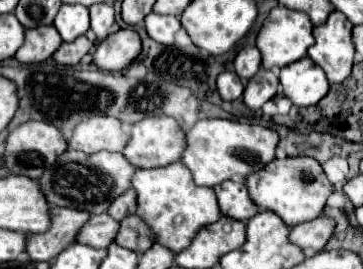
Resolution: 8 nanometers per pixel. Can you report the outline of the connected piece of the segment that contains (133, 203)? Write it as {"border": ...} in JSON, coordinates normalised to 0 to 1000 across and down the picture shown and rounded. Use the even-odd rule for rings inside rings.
{"border":[[[350,706],[339,714],[328,736],[317,736],[295,781],[295,796],[317,818],[339,818],[344,803],[366,796],[377,773],[377,736],[372,736],[372,706]]]}

